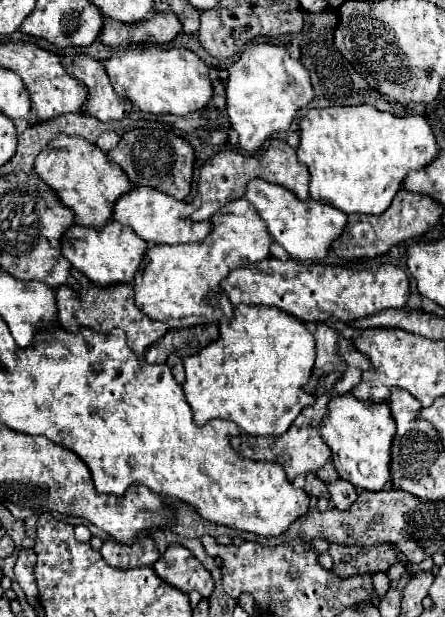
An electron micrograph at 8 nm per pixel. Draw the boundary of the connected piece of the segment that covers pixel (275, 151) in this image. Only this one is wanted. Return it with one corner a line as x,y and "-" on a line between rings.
275,139
275,141
271,141
271,145
263,153
263,157
243,157
233,151
221,151
217,155
213,155
209,161
205,161
205,165
201,167
201,177
199,177
199,187
197,187
203,205
201,205
201,209
197,209
191,215
191,219
193,221
211,221
213,215
217,211
221,211
221,207
225,203
245,197
245,187
251,179
263,179
267,183
283,185
285,189
293,191
301,201
305,201
309,197
309,171
303,163
299,163
297,149
293,149
285,141

